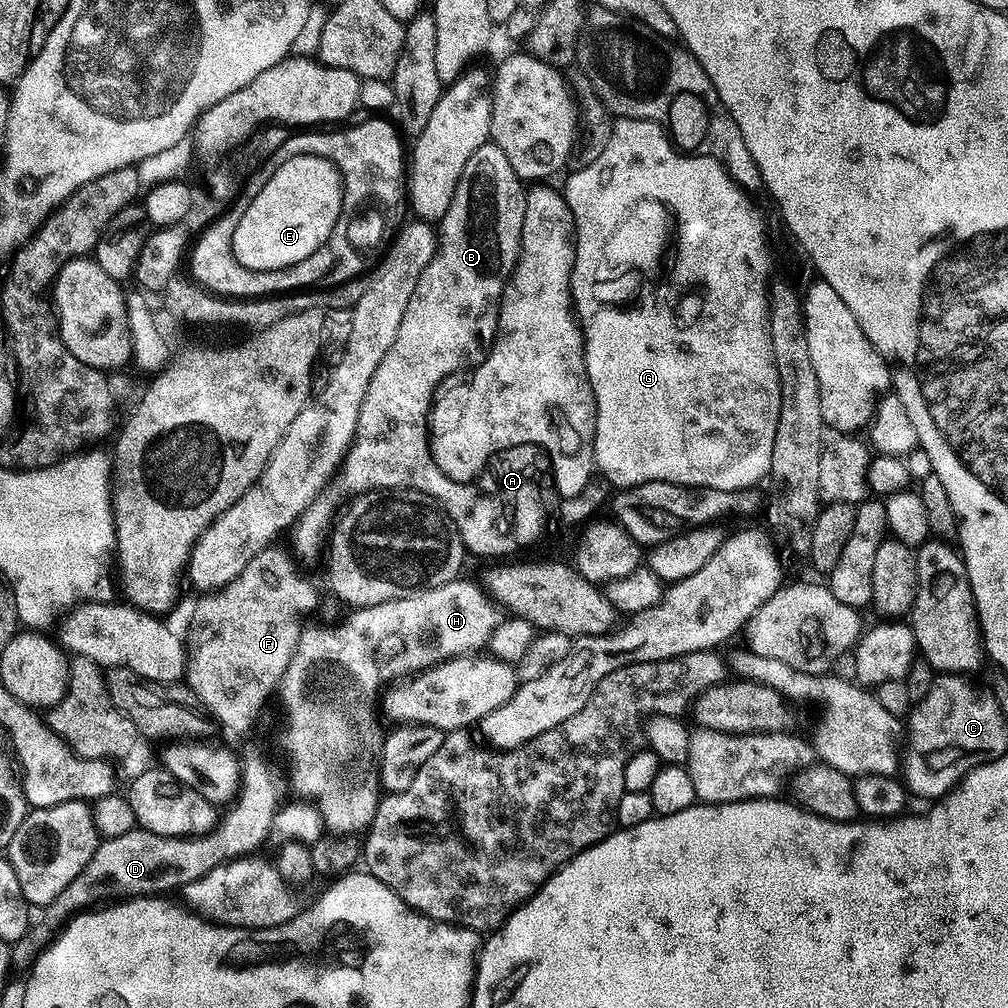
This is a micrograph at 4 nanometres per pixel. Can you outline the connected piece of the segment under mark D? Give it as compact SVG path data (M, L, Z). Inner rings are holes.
M248 744L244 748L244 756L239 757L240 761L240 786L236 791L234 799L227 805L228 813L219 817L218 823L211 832L205 832L203 836L194 836L185 838L182 836L163 836L162 834L154 834L147 832L142 827L135 827L132 832L122 834L121 837L110 837L101 839L98 850L94 852L94 858L90 860L82 870L82 874L78 874L78 878L74 878L74 882L70 882L70 886L66 886L66 890L62 890L62 894L58 894L58 898L54 898L54 902L47 905L46 912L52 920L60 920L64 922L79 910L87 909L89 906L97 905L106 896L108 898L131 898L133 896L155 896L157 894L168 894L171 888L187 889L190 882L194 882L198 878L202 878L206 874L210 874L210 870L214 870L223 864L229 864L231 860L239 860L242 856L251 856L264 844L264 839L268 835L273 835L274 825L276 822L276 814L282 807L280 795L284 792L284 784L280 781L280 770L270 760L268 756L256 744Z

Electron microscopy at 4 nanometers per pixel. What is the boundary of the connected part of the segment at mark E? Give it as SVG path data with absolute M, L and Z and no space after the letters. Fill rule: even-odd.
M295 156L290 162L282 162L238 223L232 235L234 258L255 272L294 266L310 258L331 241L343 197L340 172L324 156Z

